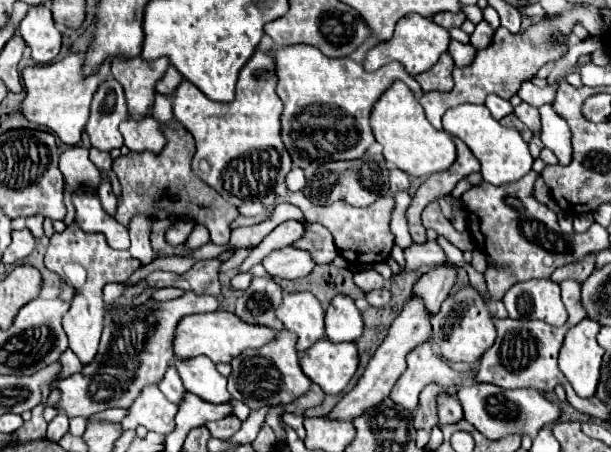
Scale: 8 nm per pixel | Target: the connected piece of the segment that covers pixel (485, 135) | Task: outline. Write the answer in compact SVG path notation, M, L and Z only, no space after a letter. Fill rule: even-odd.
M462 104L458 108L450 108L442 116L444 130L456 138L460 138L470 152L478 158L482 170L482 178L488 184L500 186L506 182L516 182L522 176L526 176L532 170L532 156L528 152L528 144L522 140L520 132L516 128L504 128L500 122L496 122L486 106L476 106L476 104Z

